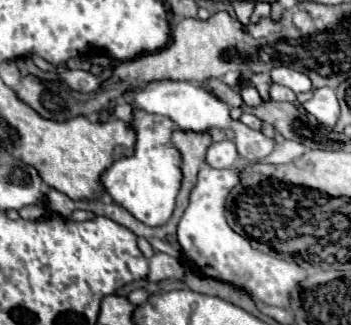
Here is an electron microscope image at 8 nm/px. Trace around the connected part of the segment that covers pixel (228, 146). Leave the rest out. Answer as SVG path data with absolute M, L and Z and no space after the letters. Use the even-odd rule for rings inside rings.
M227 139L221 143L213 143L205 158L207 164L216 169L229 168L237 159L239 159L239 153L237 153L235 143Z

